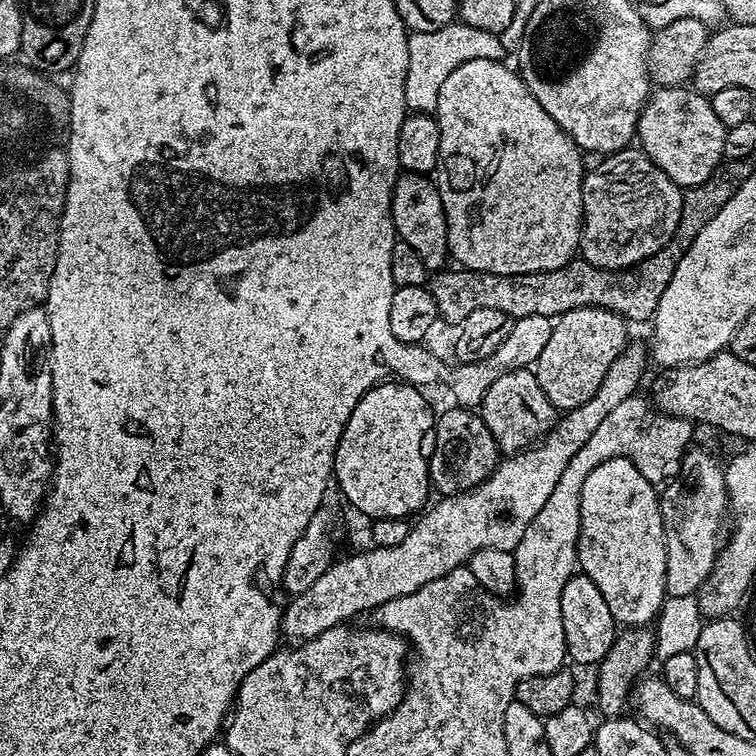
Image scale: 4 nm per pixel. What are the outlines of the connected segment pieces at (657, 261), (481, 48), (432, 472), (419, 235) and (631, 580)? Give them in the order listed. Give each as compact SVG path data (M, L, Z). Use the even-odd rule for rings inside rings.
M748 158L728 160L721 163L719 168L715 168L712 171L712 176L706 178L706 182L687 189L684 192L682 214L676 227L676 233L668 239L666 246L662 246L662 250L658 250L653 256L646 258L640 265L633 267L631 270L599 268L582 258L573 258L571 262L558 270L514 274L513 276L469 272L467 270L455 270L456 272L440 270L430 280L430 291L436 303L436 315L443 323L445 320L448 324L459 326L464 323L466 318L470 318L470 314L474 314L474 310L482 310L483 308L486 310L502 310L502 314L515 319L522 319L526 315L546 315L555 318L579 308L605 308L624 317L625 321L628 322L633 322L632 320L651 321L658 310L658 302L662 302L662 293L665 292L666 285L670 283L670 278L674 278L674 270L678 270L678 262L682 258L682 254L686 254L686 250L690 250L690 246L694 242L694 238L698 238L702 226L706 226L706 222L710 222L710 218L714 218L714 214L718 214L718 210L722 210L722 206L726 202L730 202L736 187L754 171L754 164L751 164L751 162L752 160Z
M453 22L442 26L442 30L414 32L408 38L408 69L406 70L406 102L412 112L435 113L438 106L438 90L442 82L462 66L462 62L474 62L474 58L500 60L503 57L504 44L499 35L474 26Z
M451 406L444 413L437 415L434 420L434 440L436 436L436 445L431 445L430 455L428 456L428 479L431 487L440 491L441 497L459 496L469 492L471 488L477 488L488 479L498 463L498 449L490 430L486 426L484 417L475 411L459 406Z
M402 174L396 180L392 195L392 221L399 239L406 242L422 258L429 270L440 270L449 263L448 223L442 206L442 198L435 183L428 176Z
M610 458L602 462L600 466L594 466L590 474L586 474L586 482L582 482L582 496L580 498L580 544L576 547L576 563L579 571L598 586L598 591L602 593L602 598L606 598L606 606L610 606L610 614L615 618L620 626L648 626L657 619L660 608L666 599L664 578L666 576L666 556L667 550L664 545L663 518L660 513L660 497L657 489L652 489L650 481L644 477L645 473L641 469L635 468L629 460L622 458Z

